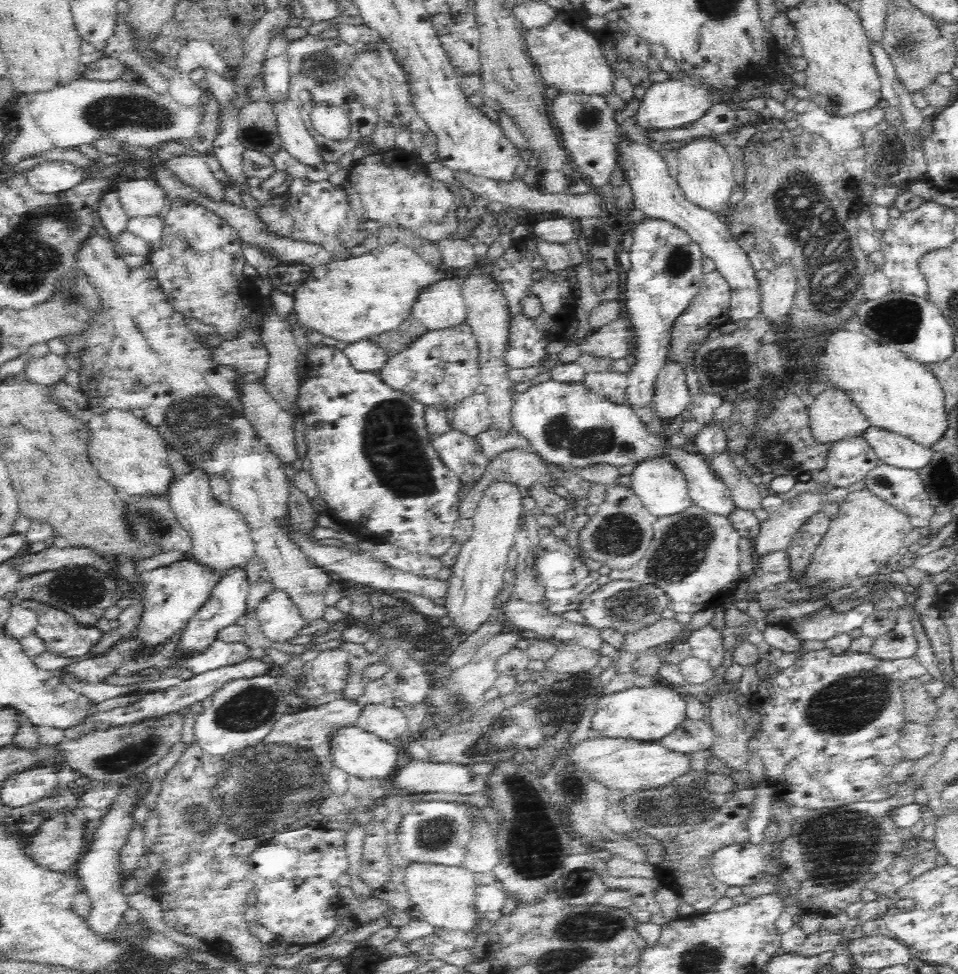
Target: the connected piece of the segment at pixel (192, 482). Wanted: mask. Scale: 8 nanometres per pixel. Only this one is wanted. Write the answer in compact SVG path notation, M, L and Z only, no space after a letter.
M194 469L188 475L180 475L169 495L169 503L179 523L191 534L192 548L188 555L204 571L216 575L218 580L230 576L232 571L244 571L256 556L256 545L248 523L230 506L218 503L212 497L208 475Z

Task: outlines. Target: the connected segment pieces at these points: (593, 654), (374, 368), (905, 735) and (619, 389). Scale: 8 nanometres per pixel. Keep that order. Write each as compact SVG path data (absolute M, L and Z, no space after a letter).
M574 642L557 643L557 653L545 663L546 669L567 675L587 672L600 662L598 650L584 648Z
M370 340L349 344L343 352L358 372L378 374L389 359L384 350Z
M906 721L901 729L899 746L906 760L917 760L933 752L936 740L929 725Z
M591 372L587 373L583 383L616 405L628 405L627 373Z

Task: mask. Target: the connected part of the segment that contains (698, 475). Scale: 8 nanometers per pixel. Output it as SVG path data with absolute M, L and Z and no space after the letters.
M666 446L671 459L683 469L689 482L691 501L716 516L731 520L735 514L736 505L732 493L724 481L716 479L712 468L697 453L687 452L683 448Z

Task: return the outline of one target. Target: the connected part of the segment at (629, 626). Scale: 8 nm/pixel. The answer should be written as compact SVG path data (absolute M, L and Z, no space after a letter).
M629 580L610 581L610 584L596 589L588 599L583 600L579 612L592 627L610 627L628 634L650 626L661 619L661 613L668 606L664 591L653 584L642 584Z

